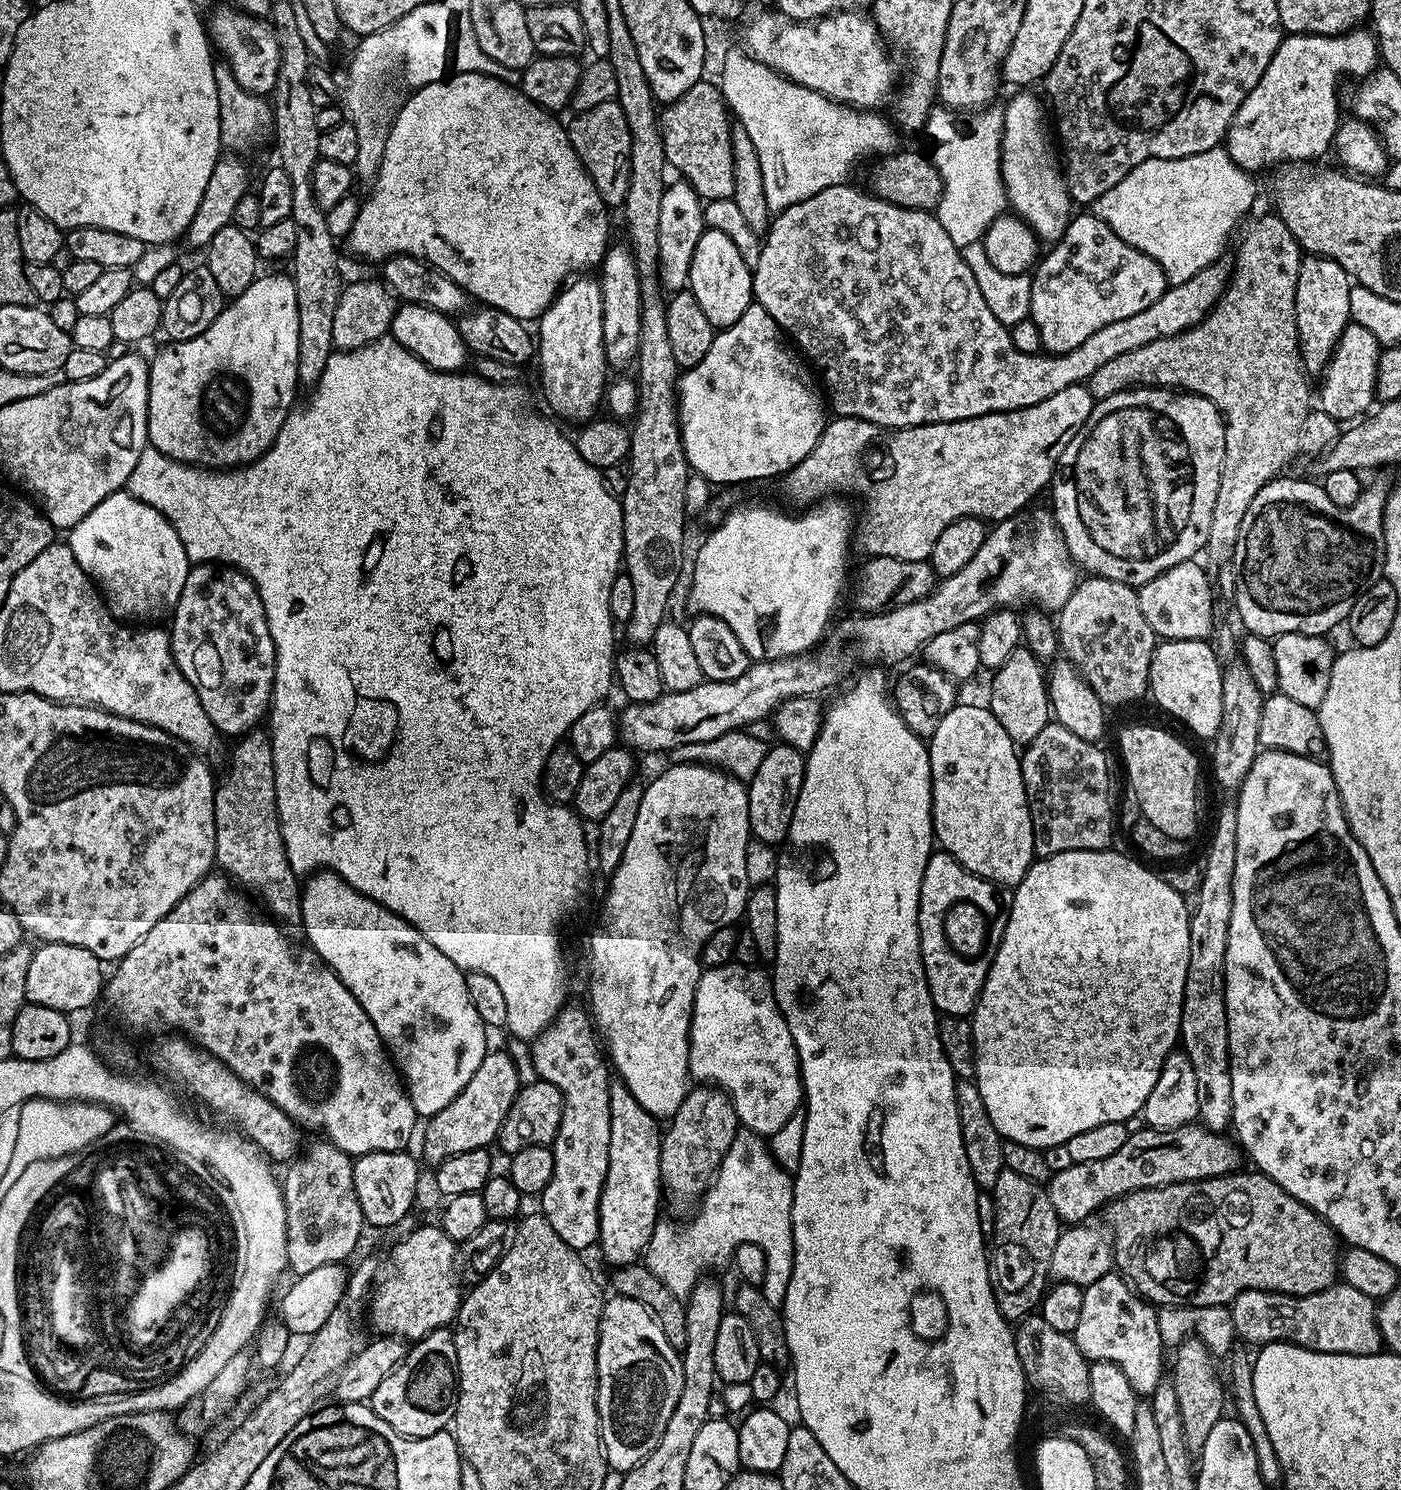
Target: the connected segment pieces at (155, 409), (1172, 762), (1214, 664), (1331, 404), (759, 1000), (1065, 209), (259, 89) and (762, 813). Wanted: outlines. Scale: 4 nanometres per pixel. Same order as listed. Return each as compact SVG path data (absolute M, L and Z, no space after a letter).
M257 275L254 282L250 282L250 286L246 286L246 290L242 290L242 294L238 294L228 303L225 303L222 314L218 314L218 318L214 318L214 326L210 326L210 330L202 330L202 334L198 334L198 338L190 338L186 342L172 342L167 345L156 357L151 357L150 367L148 369L148 442L151 447L156 448L164 456L169 456L171 460L177 460L183 464L194 464L197 468L210 468L213 470L227 470L230 468L239 468L246 464L253 464L262 454L266 454L266 450L270 450L270 446L278 438L278 430L282 430L282 422L287 418L289 412L293 411L294 404L292 399L296 396L296 388L298 389L298 381L296 371L298 370L298 306L296 305L296 295L294 294L294 286L292 285L291 275L284 276L264 276Z
M1132 724L1129 728L1124 728L1120 732L1120 756L1124 759L1124 772L1128 775L1128 784L1132 787L1132 792L1136 795L1136 800L1140 803L1139 815L1143 819L1148 820L1154 826L1158 826L1158 830L1162 830L1162 834L1170 834L1170 838L1178 838L1179 840L1188 842L1196 832L1196 756L1175 736L1172 732L1167 732L1164 728L1155 728L1152 724Z
M1165 640L1157 643L1154 650L1154 658L1150 662L1148 686L1151 699L1156 699L1156 704L1162 711L1169 712L1176 720L1181 720L1194 735L1201 736L1208 742L1218 734L1218 726L1222 722L1223 677L1222 661L1208 640Z
M1350 322L1322 374L1322 390L1318 392L1321 411L1330 414L1337 422L1350 422L1365 415L1376 400L1377 364L1381 351L1381 344L1368 327Z
M730 963L704 968L696 983L690 1022L688 1075L704 1086L720 1088L732 1099L741 1129L771 1138L779 1128L801 1111L804 1083L800 1081L800 1063L786 1018L776 1001L772 977L760 966Z
M1017 91L1016 97L1007 107L1003 107L1000 177L1004 183L1004 194L1011 211L1032 227L1032 233L1037 241L1055 242L1062 238L1066 226L1072 221L1074 205L1072 196L1068 192L1068 183L1064 180L1064 169L1057 145L1050 135L1049 117L1048 120L1044 117L1045 101L1043 99L1040 101L1032 92L1035 91Z
M224 6L206 24L215 51L222 55L223 63L238 78L238 82L248 92L270 94L276 89L280 73L280 47L276 29L267 19L241 12L236 7Z
M773 743L768 748L758 774L747 781L748 790L748 831L755 839L773 846L780 846L788 839L790 822L794 818L794 806L804 781L805 753L794 750L788 744Z

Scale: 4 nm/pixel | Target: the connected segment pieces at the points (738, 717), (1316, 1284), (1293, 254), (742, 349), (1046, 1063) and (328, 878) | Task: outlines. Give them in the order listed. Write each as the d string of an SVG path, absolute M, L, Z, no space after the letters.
M1033 507L1031 510L1025 510L1017 515L1011 516L1009 520L1001 520L995 525L996 528L987 533L982 542L982 546L978 546L978 554L974 554L974 558L970 558L970 562L966 562L966 566L962 566L962 570L958 570L958 574L950 574L949 576L943 577L937 583L936 587L933 588L932 593L926 598L922 598L918 602L910 602L906 606L898 606L897 608L889 608L882 612L874 612L871 614L855 614L849 620L844 620L840 625L833 627L831 631L825 635L822 643L815 649L814 654L805 654L803 656L790 656L786 660L770 660L767 662L752 662L749 663L746 674L742 674L736 680L727 680L726 682L718 682L717 680L705 680L704 683L694 686L694 690L682 690L681 692L669 692L665 691L663 696L658 697L654 702L649 704L633 704L627 705L628 709L624 713L619 713L618 716L618 740L623 747L629 750L635 750L637 753L640 752L664 752L664 754L670 754L678 746L690 746L691 744L697 744L698 742L710 742L714 738L718 738L722 734L727 732L735 732L737 730L747 729L748 724L752 724L755 720L767 721L771 717L772 713L776 711L776 707L782 702L786 702L790 698L795 696L816 696L824 692L827 688L832 688L860 659L865 656L868 660L873 660L873 665L884 666L880 664L900 664L903 665L905 662L911 661L912 655L919 653L927 644L930 642L930 638L934 638L937 634L942 634L945 630L954 630L954 626L962 626L963 624L970 624L973 622L983 621L985 616L989 616L991 612L996 611L997 608L1011 608L1013 610L1019 609L1019 604L1030 604L1026 606L1035 606L1037 609L1043 610L1048 614L1059 613L1060 608L1070 598L1070 594L1076 589L1078 583L1078 569L1073 564L1070 554L1066 550L1066 542L1062 538L1060 533L1060 527L1056 525L1056 518L1052 515L1051 511L1047 507L1036 508Z
M1255 1170L1244 1171L1138 1190L1104 1205L1103 1223L1110 1229L1115 1267L1149 1304L1205 1308L1231 1305L1232 1300L1246 1290L1309 1296L1337 1283L1342 1241L1336 1231L1317 1212L1286 1194L1278 1182Z
M1269 214L1251 220L1243 225L1244 233L1243 228L1239 233L1236 268L1234 264L1228 286L1202 323L1170 338L1158 338L1150 346L1118 354L1118 358L1094 370L1086 382L1093 401L1141 386L1177 388L1205 396L1223 416L1224 457L1214 514L1208 516L1210 534L1206 545L1206 556L1216 566L1231 561L1242 518L1246 518L1258 490L1277 479L1283 473L1280 471L1298 456L1298 434L1302 434L1302 422L1306 422L1306 414L1314 404L1314 392L1308 389L1310 376L1300 360L1294 310L1301 246L1279 216Z
M753 302L738 322L717 331L710 354L706 354L698 366L679 373L678 411L682 446L689 469L695 475L706 477L713 486L768 480L771 476L780 478L801 464L810 450L814 450L824 432L826 404L809 365L799 355L792 356L791 351L785 333L781 332L774 318L766 314L761 304Z
M1074 850L1073 852L1063 852L1062 854L1054 854L1053 856L1045 856L1037 859L1028 867L1028 873L1020 879L1020 883L1015 885L1012 896L1012 904L1007 905L1006 911L1008 921L1004 927L1004 933L1000 939L1000 945L996 951L994 962L988 968L986 974L986 982L980 991L980 997L976 1003L970 1017L972 1029L974 1030L974 1050L976 1051L976 1075L974 1077L978 1086L978 1094L982 1094L982 1102L986 1102L986 1114L990 1114L990 1122L994 1122L994 1126L998 1130L998 1134L1004 1140L1013 1140L1022 1146L1034 1146L1041 1150L1049 1150L1048 1148L1056 1148L1067 1145L1070 1138L1074 1138L1074 1134L1082 1134L1082 1130L1090 1130L1094 1126L1102 1126L1102 1122L1128 1122L1131 1116L1141 1111L1146 1102L1146 1098L1150 1098L1150 1090L1154 1090L1154 1082L1158 1082L1158 1074L1162 1070L1162 1066L1166 1062L1166 1058L1177 1047L1178 1037L1180 1035L1180 1019L1182 1018L1182 998L1184 997L1184 987L1186 986L1186 966L1190 962L1190 908L1184 905L1185 897L1178 890L1174 890L1164 881L1163 875L1151 872L1148 868L1143 868L1139 864L1139 859L1131 860L1128 856L1123 856L1120 852L1112 852L1113 850L1101 850L1098 852L1087 852L1086 850Z
M321 870L307 877L300 893L300 924L302 929L304 928L305 934L308 935L307 943L312 951L316 952L321 960L336 973L337 978L352 991L354 998L358 998L362 1010L366 1010L370 1022L374 1022L374 1030L378 1030L385 1048L388 1049L393 1061L398 1065L401 1077L406 1081L408 1097L414 1106L417 1117L427 1118L438 1114L438 1110L446 1110L446 1106L450 1106L450 1102L454 1102L454 1098L458 1098L458 1094L464 1089L466 1082L470 1082L470 1078L474 1078L474 1070L478 1070L478 1066L482 1066L482 1058L490 1048L487 1038L484 1037L486 1025L478 1018L478 1010L474 1010L474 1002L470 1002L470 994L466 990L464 981L465 973L462 969L454 962L450 962L450 958L446 958L446 954L442 954L442 950L438 950L438 946L434 946L434 942L426 939L417 928L406 923L396 912L391 912L376 900L354 890L354 886L347 884L336 872Z

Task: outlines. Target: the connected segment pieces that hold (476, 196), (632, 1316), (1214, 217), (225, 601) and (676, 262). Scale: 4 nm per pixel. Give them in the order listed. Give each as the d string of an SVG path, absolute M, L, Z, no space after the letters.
M458 72L415 89L411 95L401 108L399 105L395 113L392 129L386 138L386 154L382 154L382 166L371 185L372 193L369 194L368 201L365 199L361 203L358 218L354 218L354 226L346 237L346 244L352 247L354 255L361 256L364 260L383 262L389 256L401 254L423 258L463 288L469 297L477 296L481 305L497 308L525 322L535 321L552 305L569 277L583 273L580 272L583 268L595 269L603 262L604 254L610 247L609 209L602 202L598 190L594 190L594 182L589 178L570 142L567 127L563 123L559 124L556 121L559 119L553 113L530 102L530 98L526 98L519 87L502 82L497 76L487 76L481 72Z
M617 1294L605 1299L596 1347L596 1377L596 1405L600 1415L600 1442L604 1446L604 1458L609 1469L626 1473L644 1461L654 1446L658 1446L658 1438L662 1438L662 1430L666 1430L666 1422L670 1422L674 1406L678 1406L684 1381L681 1357L667 1342L662 1326L642 1302Z
M1223 147L1211 148L1186 158L1148 159L1142 162L1142 166L1132 170L1122 182L1118 182L1117 186L1096 199L1090 210L1094 216L1102 218L1118 234L1118 238L1122 238L1122 242L1130 242L1130 246L1154 258L1154 262L1162 266L1169 285L1181 284L1186 282L1186 278L1194 278L1198 270L1221 259L1220 251L1228 235L1237 231L1256 200L1256 184L1252 180L1255 179L1234 163Z
M198 564L189 567L188 577L186 578L186 586L182 586L182 594L178 598L174 611L171 613L172 628L170 627L170 635L172 638L172 653L174 654L174 662L178 666L178 670L182 670L184 677L192 683L194 690L198 694L198 698L202 702L202 710L206 710L206 714L210 718L210 722L215 726L217 733L224 732L231 738L239 738L255 729L260 719L267 717L270 712L272 702L272 686L276 683L276 647L272 641L270 634L270 626L266 622L266 610L262 606L262 598L256 589L256 583L236 568L221 566L219 564Z
M680 178L677 184L669 183L662 194L662 206L658 213L658 267L660 287L665 293L682 292L688 288L690 262L694 262L694 246L706 230L704 204L688 181Z

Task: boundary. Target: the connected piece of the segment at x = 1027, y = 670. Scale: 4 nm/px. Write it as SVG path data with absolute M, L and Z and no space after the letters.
M1026 646L1018 647L1002 666L991 673L992 689L988 692L986 707L1002 722L1002 730L1018 746L1026 746L1050 722L1050 705L1048 703L1048 682L1046 668L1037 660L1034 653Z

